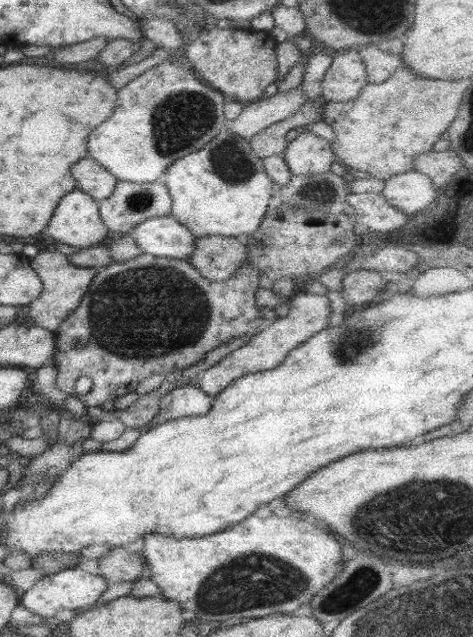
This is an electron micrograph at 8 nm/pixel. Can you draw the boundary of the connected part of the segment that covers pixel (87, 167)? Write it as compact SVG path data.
M89 156L71 166L76 189L99 201L113 195L117 178Z

